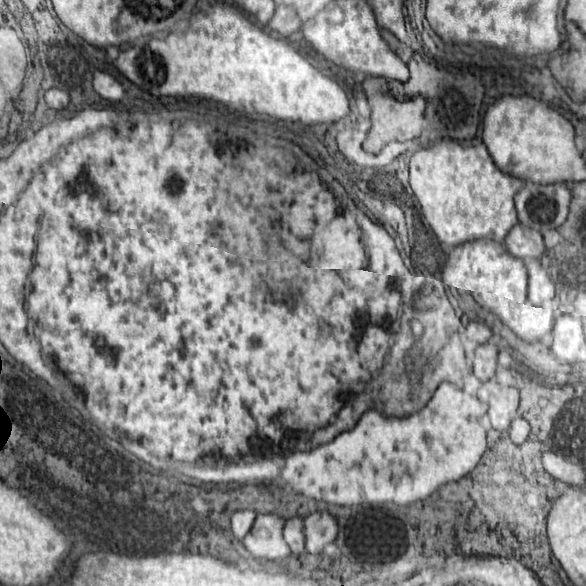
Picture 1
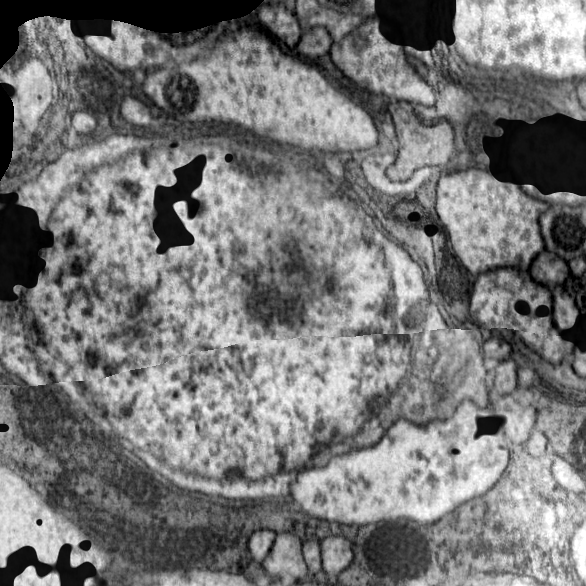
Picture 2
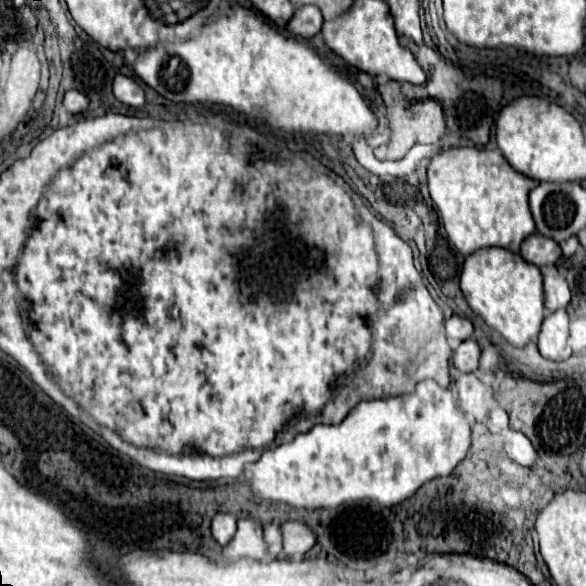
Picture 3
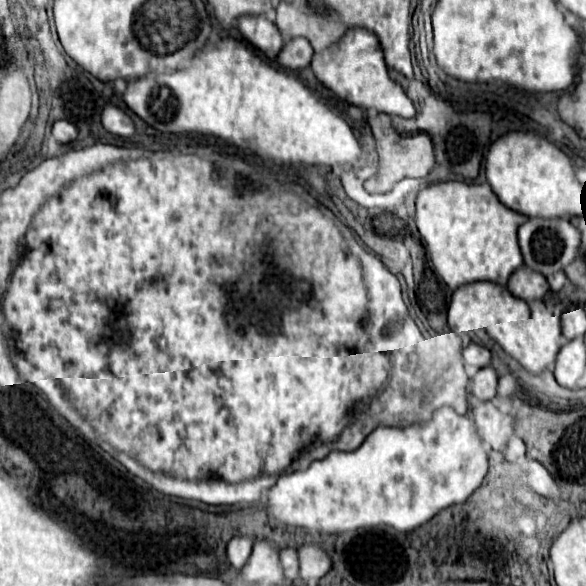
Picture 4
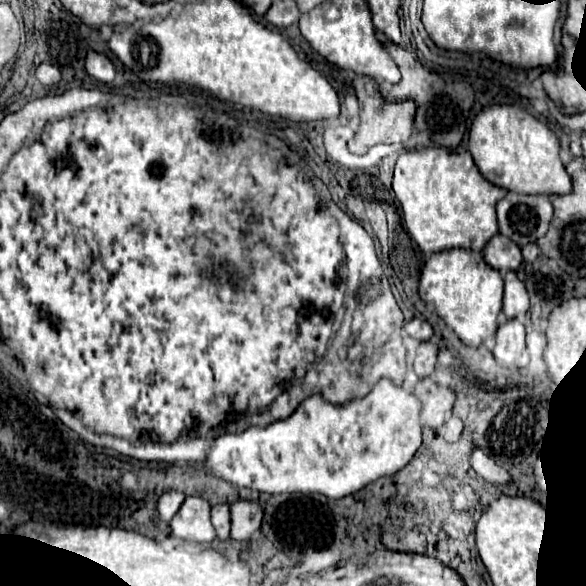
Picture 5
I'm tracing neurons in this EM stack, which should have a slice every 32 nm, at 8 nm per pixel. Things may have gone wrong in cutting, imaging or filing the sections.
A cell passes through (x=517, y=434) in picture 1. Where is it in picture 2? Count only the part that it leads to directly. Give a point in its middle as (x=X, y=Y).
(x=537, y=446)

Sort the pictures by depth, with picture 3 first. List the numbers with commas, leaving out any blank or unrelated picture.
3, 4, 2, 5, 1

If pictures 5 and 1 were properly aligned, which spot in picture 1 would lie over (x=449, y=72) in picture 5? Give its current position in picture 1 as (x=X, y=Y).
(x=457, y=66)

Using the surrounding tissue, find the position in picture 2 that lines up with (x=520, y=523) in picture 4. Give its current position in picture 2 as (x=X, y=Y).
(x=541, y=516)

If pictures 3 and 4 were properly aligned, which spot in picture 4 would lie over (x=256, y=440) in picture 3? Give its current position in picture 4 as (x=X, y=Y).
(x=272, y=465)

